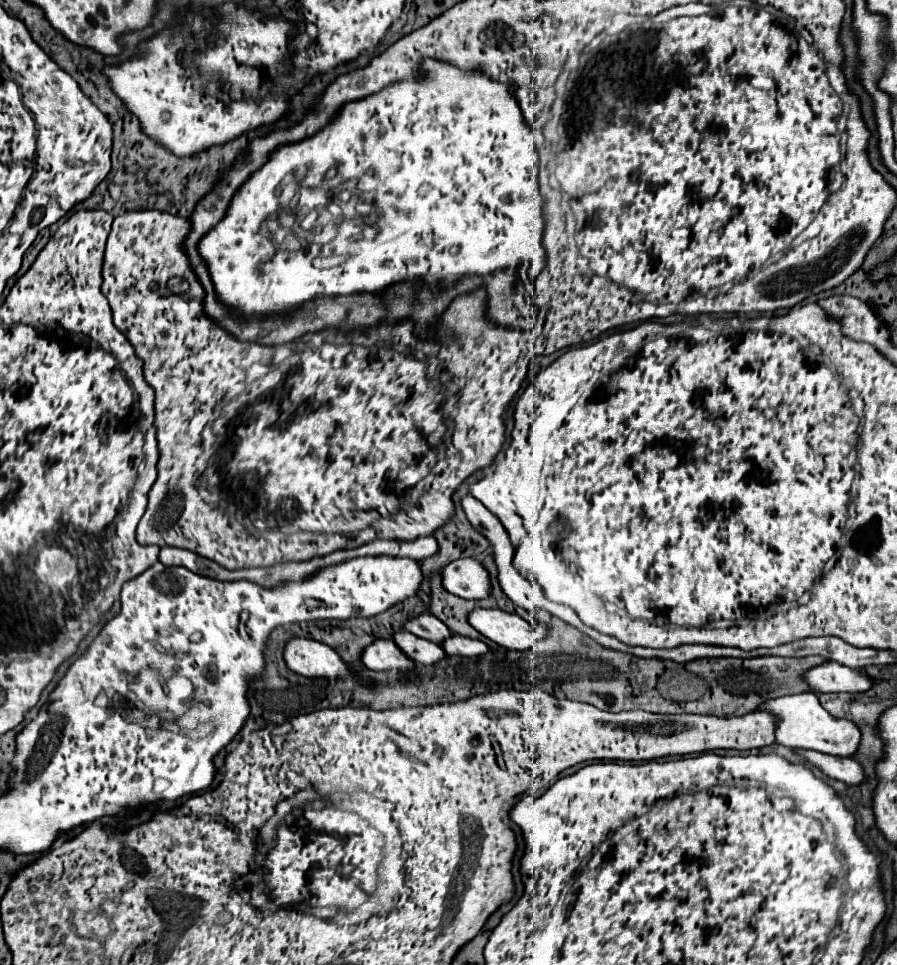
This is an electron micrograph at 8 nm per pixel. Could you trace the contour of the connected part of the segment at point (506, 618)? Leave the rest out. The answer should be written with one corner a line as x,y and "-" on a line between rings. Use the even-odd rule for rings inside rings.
475,610
469,616
475,630
479,630
489,640
497,642
509,650
529,650
535,642
543,640
549,634
547,624
529,624
517,614
503,610

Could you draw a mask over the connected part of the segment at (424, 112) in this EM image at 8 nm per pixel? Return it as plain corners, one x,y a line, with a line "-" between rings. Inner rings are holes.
423,60
419,74
421,82
397,82
377,94
349,102
319,134
275,150
271,160
243,184
227,216
199,242
199,252
207,260
215,292
225,304
245,316
267,316
285,314
317,296
353,294
361,290
379,292
401,280
425,280
431,286
437,282
451,284
467,272
491,274
497,268
513,268
525,262
531,262
527,276
533,280
543,270
543,200
537,180
539,156
531,128
523,120
511,88
481,72
463,72
437,60
-
329,168
335,168
337,174
327,180
325,174
-
303,188
309,192
309,214
295,224
301,224
301,232
317,232
319,210
325,208
337,220
337,236
321,246
309,242
305,236
297,236
301,248
289,252
277,248
271,240
275,236
273,224
277,222
277,214
285,212
287,204
-
355,194
359,198
355,206
357,218
343,220
341,202
349,202
-
377,206
385,210
377,214
-
411,216
417,220
415,224
-
319,256
347,256
347,260
337,268
323,270
313,266
313,260

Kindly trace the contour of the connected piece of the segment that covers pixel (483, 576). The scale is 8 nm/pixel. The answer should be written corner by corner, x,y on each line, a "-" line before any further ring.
459,558
447,564
443,570
443,586
465,600
481,600
491,594
489,572
475,558

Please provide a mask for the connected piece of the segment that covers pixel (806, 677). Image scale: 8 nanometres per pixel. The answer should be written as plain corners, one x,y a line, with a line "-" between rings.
827,662
815,668
809,668
803,676
803,682
819,692
865,692
871,686
871,678
857,670
851,670
837,662

